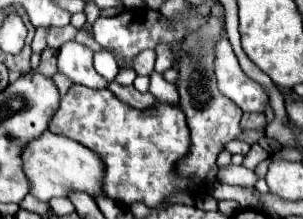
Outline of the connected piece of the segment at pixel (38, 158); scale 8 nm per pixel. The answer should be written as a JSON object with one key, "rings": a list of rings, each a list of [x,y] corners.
{"rings":[[[46,130],[44,134],[40,134],[24,146],[20,158],[22,170],[30,182],[30,194],[42,202],[48,202],[54,196],[66,196],[70,190],[84,190],[90,196],[102,192],[100,180],[104,164],[100,162],[98,154],[66,136],[56,136],[50,130]]]}

